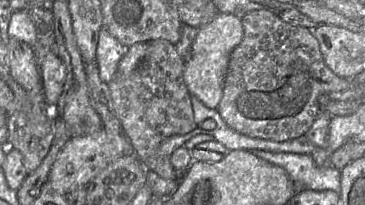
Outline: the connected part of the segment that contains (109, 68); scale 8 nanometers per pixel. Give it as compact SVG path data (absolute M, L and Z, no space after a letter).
M103 26L96 48L96 63L100 78L106 84L109 84L117 72L118 64L125 51L126 47L110 34L106 26Z

